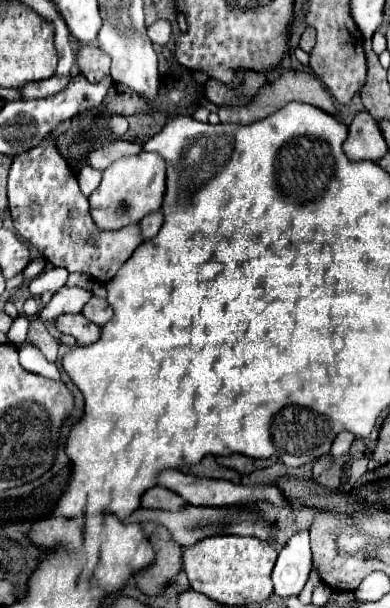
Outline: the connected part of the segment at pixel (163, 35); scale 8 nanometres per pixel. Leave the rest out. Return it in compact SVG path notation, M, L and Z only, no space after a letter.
M159 19L147 28L147 35L154 44L164 46L172 35L171 23Z

